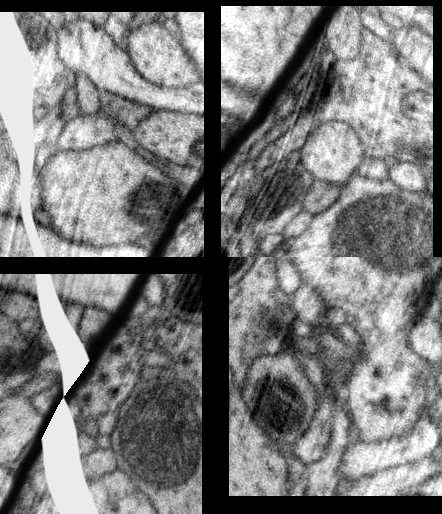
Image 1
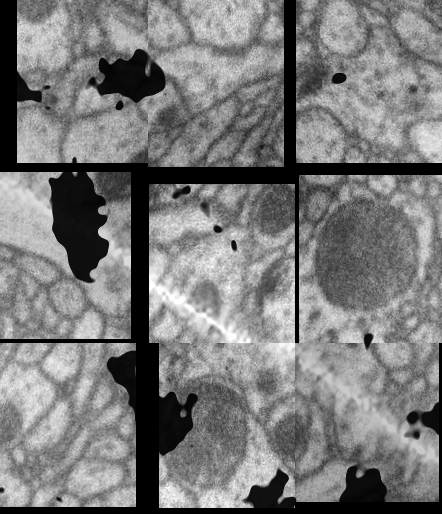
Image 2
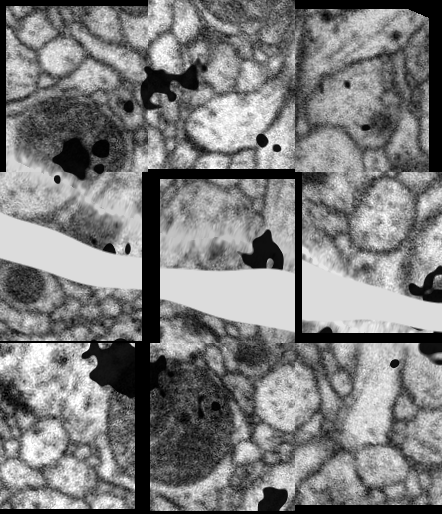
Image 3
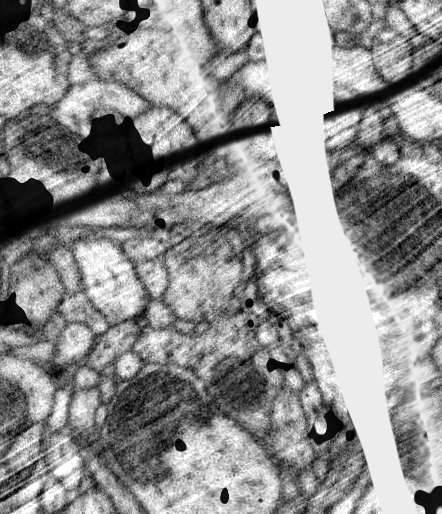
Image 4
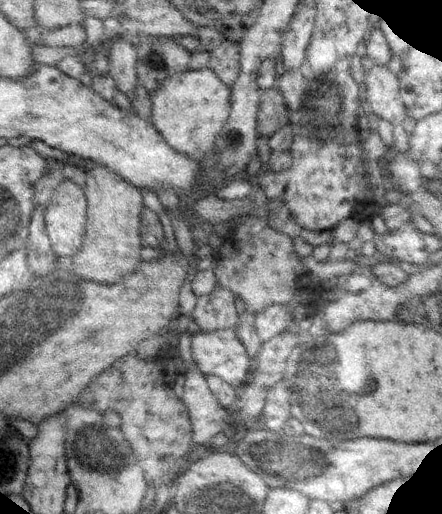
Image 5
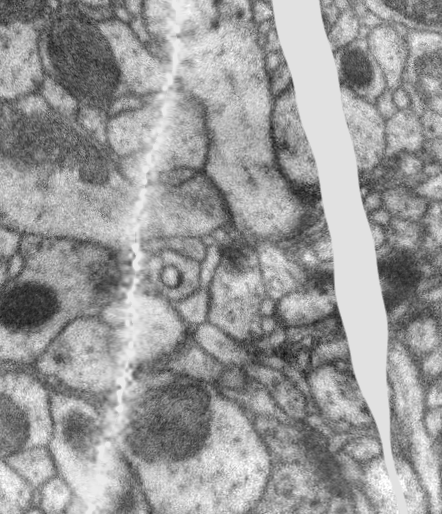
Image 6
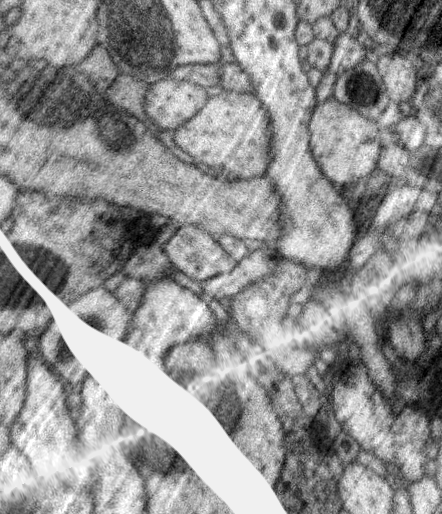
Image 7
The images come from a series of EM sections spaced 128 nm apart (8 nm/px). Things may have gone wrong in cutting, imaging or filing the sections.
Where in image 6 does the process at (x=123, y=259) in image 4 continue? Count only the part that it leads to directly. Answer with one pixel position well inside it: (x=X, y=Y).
(x=156, y=329)

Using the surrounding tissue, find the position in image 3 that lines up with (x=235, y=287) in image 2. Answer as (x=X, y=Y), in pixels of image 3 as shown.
(x=221, y=253)

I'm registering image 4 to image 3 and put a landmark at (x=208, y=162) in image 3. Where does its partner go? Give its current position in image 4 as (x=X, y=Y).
(x=149, y=283)

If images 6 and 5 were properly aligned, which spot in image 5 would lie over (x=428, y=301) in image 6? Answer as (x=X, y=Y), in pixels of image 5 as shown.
(x=368, y=144)

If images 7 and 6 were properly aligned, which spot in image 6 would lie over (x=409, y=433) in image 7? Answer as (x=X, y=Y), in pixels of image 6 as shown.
(x=425, y=412)

